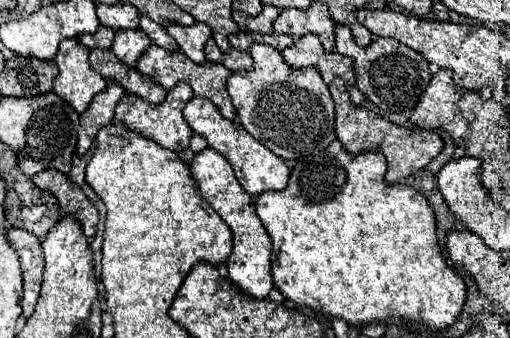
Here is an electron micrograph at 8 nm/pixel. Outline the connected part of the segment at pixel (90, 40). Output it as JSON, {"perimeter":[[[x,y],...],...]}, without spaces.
{"perimeter":[[[99,26],[95,34],[81,34],[79,36],[79,42],[85,44],[87,48],[111,48],[111,42],[113,42],[113,36],[115,32],[107,26]]]}

